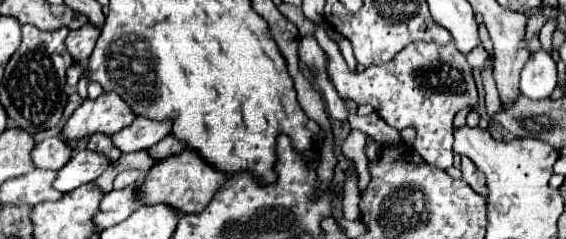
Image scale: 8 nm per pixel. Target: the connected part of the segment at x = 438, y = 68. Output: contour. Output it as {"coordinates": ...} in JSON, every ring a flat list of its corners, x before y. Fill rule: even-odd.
{"coordinates":[[324,21,318,23,318,31,316,31,316,39,320,43,320,47,326,51,328,55,328,69,330,69,330,77,334,81,336,91,340,93,342,99,352,99,358,105,368,103,376,109,376,113,394,129,402,131,406,127,414,127,418,133,418,141,416,141,416,153,432,167,436,169,450,169,454,162,453,152,453,121,454,117,462,111,462,109,470,109,470,111,478,111,478,93,476,93,476,85,474,85,474,77,472,77,472,67,466,63,464,55,452,47,452,45,434,45,434,43,410,43,406,49,402,49,392,61,376,65,376,67,368,67,362,73,352,73,338,49,338,45,326,35,324,31]]}

